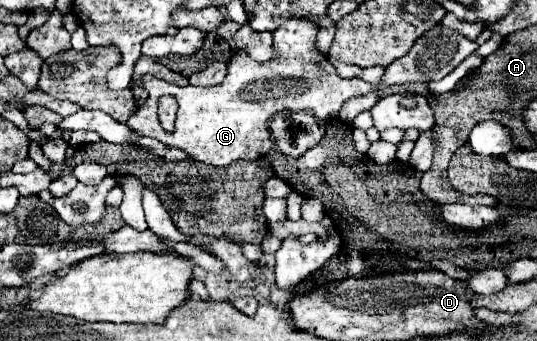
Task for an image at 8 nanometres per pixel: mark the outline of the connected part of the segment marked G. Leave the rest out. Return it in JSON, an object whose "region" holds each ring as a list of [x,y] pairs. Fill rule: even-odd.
{"region":[[[297,18],[297,20],[287,20],[277,32],[273,32],[273,60],[267,60],[265,64],[257,64],[251,56],[245,56],[245,52],[233,52],[229,60],[229,72],[221,84],[215,86],[173,86],[167,84],[155,76],[145,74],[143,78],[143,90],[147,90],[149,98],[143,106],[137,108],[137,112],[127,120],[127,124],[141,132],[143,136],[155,138],[167,146],[179,148],[193,156],[199,162],[211,164],[211,166],[229,166],[235,160],[255,160],[261,158],[269,152],[271,148],[271,132],[269,132],[269,122],[275,114],[283,112],[299,112],[299,110],[309,110],[317,118],[327,120],[335,118],[343,106],[345,100],[353,96],[361,96],[371,90],[371,86],[361,80],[361,78],[341,78],[329,58],[319,52],[317,48],[317,26],[307,20],[307,18]],[[165,94],[175,96],[179,108],[177,108],[177,120],[175,120],[175,132],[169,134],[161,128],[159,116],[157,116],[157,100]]]}

